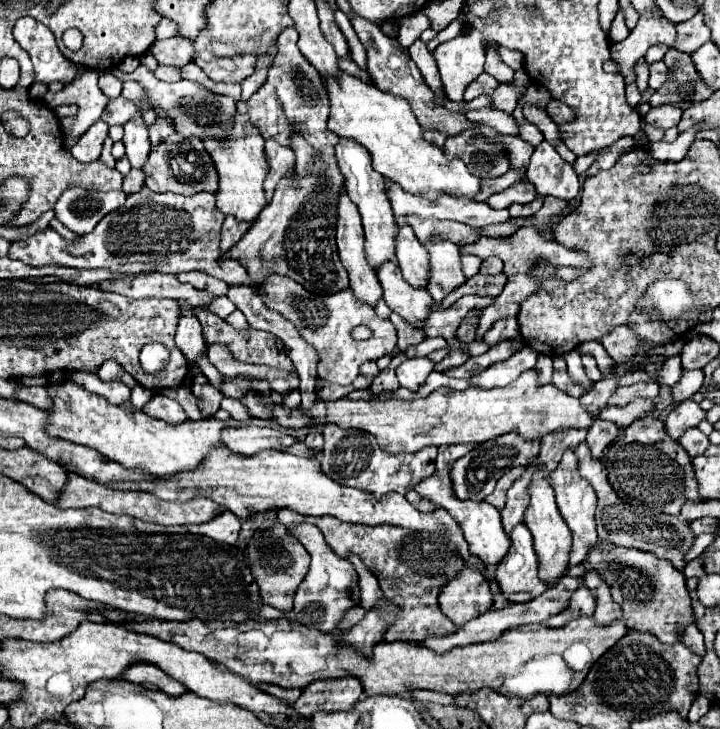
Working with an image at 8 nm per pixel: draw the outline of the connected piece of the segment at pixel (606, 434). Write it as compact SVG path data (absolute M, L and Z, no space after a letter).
M603 419L593 421L593 425L587 433L587 443L589 443L593 457L599 457L603 453L603 449L615 441L619 431L621 431L621 427L611 421L603 421Z

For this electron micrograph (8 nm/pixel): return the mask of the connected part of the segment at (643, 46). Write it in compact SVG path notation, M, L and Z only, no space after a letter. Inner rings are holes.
M645 11L639 17L637 27L629 33L625 41L611 43L611 59L617 63L619 73L625 79L625 95L631 107L637 107L641 99L641 93L633 77L633 65L637 63L639 57L647 53L651 45L665 43L671 47L673 41L675 41L675 25L661 19L657 11Z

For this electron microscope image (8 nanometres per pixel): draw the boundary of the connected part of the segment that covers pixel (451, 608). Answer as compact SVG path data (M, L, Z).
M465 567L457 579L443 587L439 605L455 627L463 627L467 621L491 609L493 595L489 581L477 569Z

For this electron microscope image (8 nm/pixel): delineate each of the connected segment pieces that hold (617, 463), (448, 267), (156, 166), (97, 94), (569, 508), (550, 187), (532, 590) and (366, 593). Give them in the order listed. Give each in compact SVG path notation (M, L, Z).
M657 417L637 419L624 429L617 441L605 449L603 463L609 473L609 483L629 505L643 505L657 513L679 515L683 503L701 501L691 457L677 441L665 435L665 423Z
M429 241L425 243L425 249L431 257L431 279L427 291L439 305L451 291L461 287L467 277L461 271L459 247L453 241L447 241L447 245L435 245L433 241Z
M179 133L169 135L167 141L159 143L151 149L149 159L143 165L145 173L145 185L153 193L179 193L179 195L195 195L201 191L215 193L217 191L217 171L211 163L211 157L207 157L207 151L203 149L203 143L199 137L181 137Z
M89 71L81 79L67 83L60 91L47 91L43 100L48 107L73 105L73 103L77 105L77 115L75 115L71 133L69 133L69 137L73 137L73 139L81 137L101 117L103 107L109 101L97 85L97 73L95 71Z
M567 449L563 453L563 459L561 459L559 467L549 473L549 485L553 487L555 497L557 497L557 507L559 507L565 523L569 525L569 529L573 533L573 549L571 549L571 561L569 561L569 567L573 567L573 565L579 565L585 559L587 551L597 543L597 531L595 531L597 495L595 495L595 489L591 487L591 483L587 483L579 475L579 471L577 471L577 455L571 449Z
M547 141L539 143L531 155L527 179L535 183L539 195L553 195L573 201L577 197L577 175L569 163L557 157L559 153Z
M525 523L511 531L511 549L495 567L493 581L509 603L527 603L539 597L547 585L537 577L539 563L533 551L533 537Z
M351 555L349 561L353 563L353 567L357 571L357 583L359 583L359 591L361 591L361 605L365 609L373 609L377 605L377 601L383 599L383 591L379 589L379 583L377 583L375 575L371 571L367 571L367 567L363 565L363 561L357 555Z

